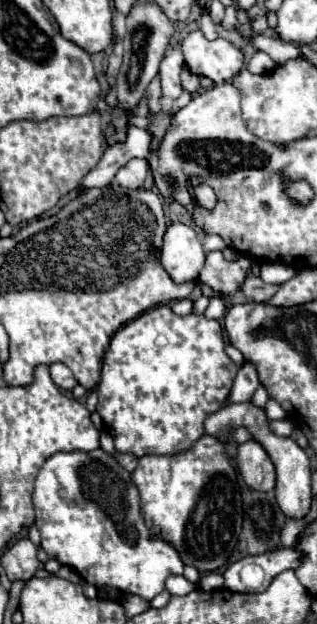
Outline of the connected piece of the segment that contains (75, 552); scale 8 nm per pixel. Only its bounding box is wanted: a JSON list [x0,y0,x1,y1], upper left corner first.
[32,449,184,601]

